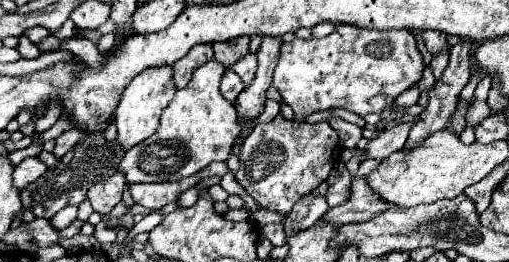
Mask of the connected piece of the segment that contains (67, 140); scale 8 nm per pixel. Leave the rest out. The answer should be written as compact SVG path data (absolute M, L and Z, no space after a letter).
M75 126L73 130L63 132L63 134L57 138L57 146L55 146L53 154L55 154L57 158L61 158L65 152L69 152L69 150L75 148L75 144L83 138L83 134L85 134L85 130L81 130L79 126Z

